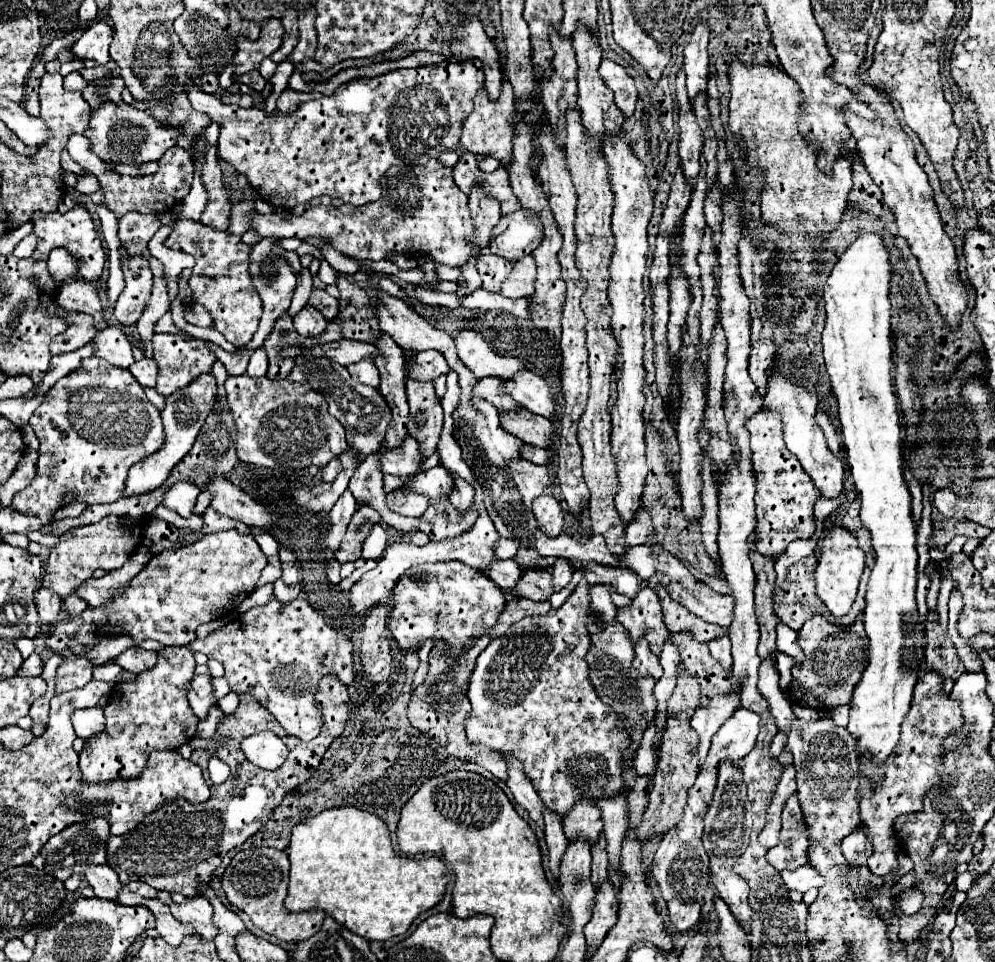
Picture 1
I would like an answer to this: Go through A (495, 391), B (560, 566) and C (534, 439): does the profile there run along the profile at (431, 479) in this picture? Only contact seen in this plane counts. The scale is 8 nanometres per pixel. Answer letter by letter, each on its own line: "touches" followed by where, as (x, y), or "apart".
A: apart
B: apart
C: apart

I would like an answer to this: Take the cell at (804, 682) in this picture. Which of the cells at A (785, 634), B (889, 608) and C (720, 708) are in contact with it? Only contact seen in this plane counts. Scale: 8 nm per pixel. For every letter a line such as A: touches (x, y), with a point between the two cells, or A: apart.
A: touches (801, 649)
B: touches (868, 658)
C: apart

